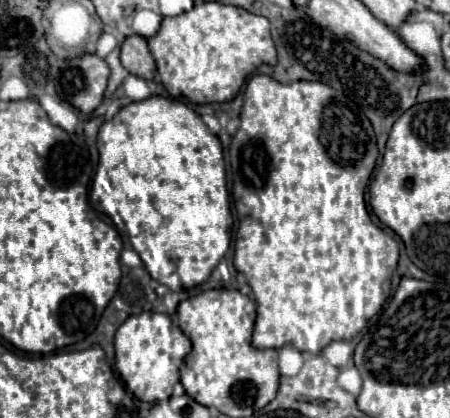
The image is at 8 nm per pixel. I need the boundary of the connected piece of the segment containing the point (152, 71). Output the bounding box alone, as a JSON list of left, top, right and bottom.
[122,35,156,79]

